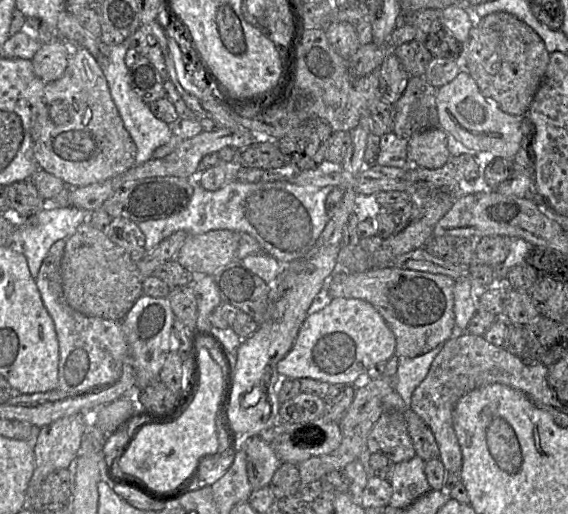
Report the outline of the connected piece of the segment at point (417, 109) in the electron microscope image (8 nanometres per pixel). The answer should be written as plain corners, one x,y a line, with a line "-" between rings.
411,76
407,86
394,104
393,132
409,139
415,134
439,127
437,90
425,76

